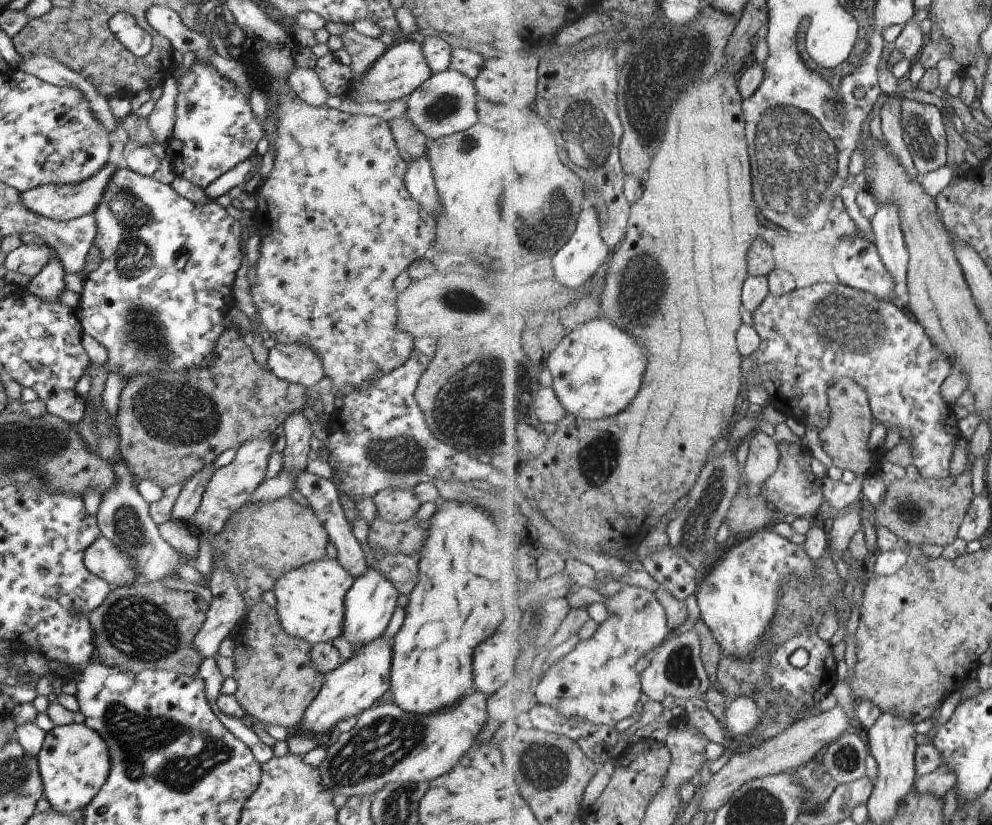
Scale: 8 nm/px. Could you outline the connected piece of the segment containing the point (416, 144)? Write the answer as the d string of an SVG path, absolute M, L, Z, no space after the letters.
M393 119L388 122L399 156L409 165L419 157L425 157L428 140L409 121Z

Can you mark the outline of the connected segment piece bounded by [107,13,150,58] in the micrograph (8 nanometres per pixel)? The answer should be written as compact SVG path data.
M114 14L107 24L113 36L137 58L149 52L149 34L137 25L136 20L130 14Z

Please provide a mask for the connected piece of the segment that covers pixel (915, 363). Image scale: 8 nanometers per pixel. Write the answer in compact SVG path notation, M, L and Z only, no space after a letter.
M817 283L809 287L795 289L793 292L783 296L770 294L752 313L752 325L762 338L762 345L759 350L752 355L754 371L752 374L752 382L758 387L763 394L767 394L768 403L775 409L784 413L787 418L791 417L801 421L803 424L812 424L819 431L823 430L825 424L828 424L832 417L832 408L830 407L829 389L834 383L844 378L857 380L869 395L870 404L874 412L876 422L884 424L887 428L894 428L900 431L901 437L905 438L911 445L913 465L917 468L921 477L929 479L946 479L951 477L951 460L953 460L953 452L955 452L954 442L961 438L956 419L952 419L952 408L950 404L944 400L941 387L949 375L955 370L952 358L939 345L934 343L932 337L928 335L926 328L909 315L908 310L899 309L893 302L882 299L876 294L865 292L864 290L844 285L843 283Z

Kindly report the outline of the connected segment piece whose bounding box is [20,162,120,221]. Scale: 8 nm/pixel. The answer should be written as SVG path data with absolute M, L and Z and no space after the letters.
M106 162L94 175L88 176L87 179L81 182L36 186L20 194L21 202L25 205L25 208L28 208L30 211L54 221L66 221L75 219L81 215L92 214L101 200L109 179L119 166L120 165L114 166Z

